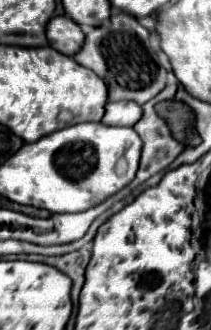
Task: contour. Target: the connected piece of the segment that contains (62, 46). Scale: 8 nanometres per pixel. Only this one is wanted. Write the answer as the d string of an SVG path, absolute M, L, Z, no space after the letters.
M52 17L46 27L46 37L50 47L64 55L76 55L82 49L84 33L70 17Z

